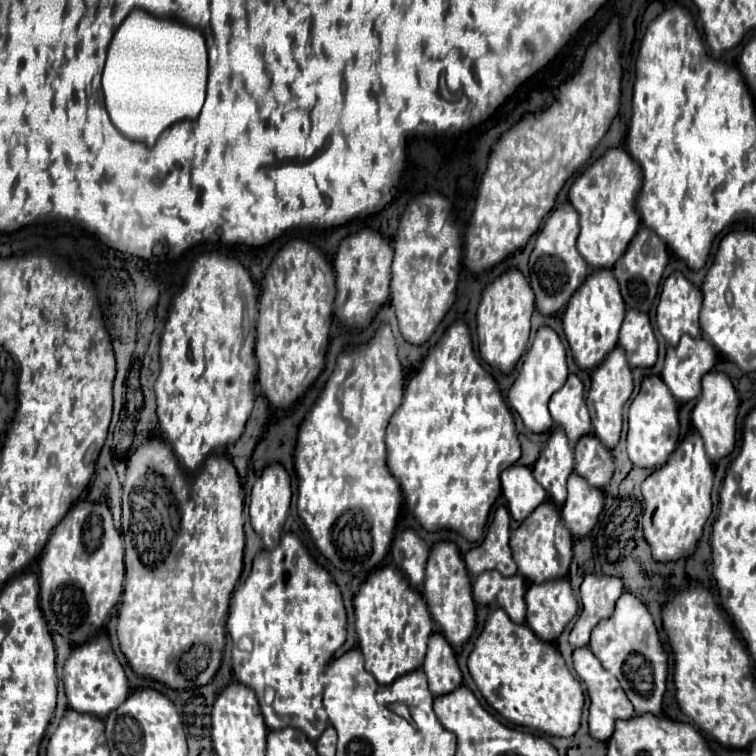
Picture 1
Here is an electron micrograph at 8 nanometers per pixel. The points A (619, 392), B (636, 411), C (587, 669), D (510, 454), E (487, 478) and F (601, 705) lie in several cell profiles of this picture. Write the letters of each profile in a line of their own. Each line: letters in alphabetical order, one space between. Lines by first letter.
A
B
C F
D E

